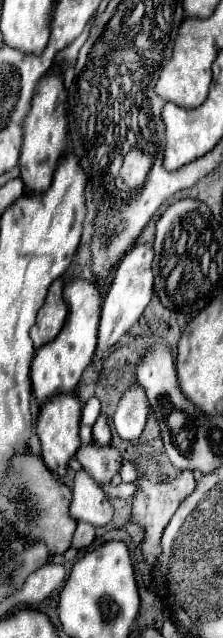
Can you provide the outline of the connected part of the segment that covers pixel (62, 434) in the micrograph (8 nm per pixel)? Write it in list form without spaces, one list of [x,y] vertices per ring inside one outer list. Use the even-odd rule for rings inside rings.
[[[68,393],[68,395],[56,395],[52,397],[40,411],[38,423],[36,423],[36,431],[42,443],[42,459],[46,463],[46,467],[58,475],[64,477],[68,471],[68,461],[76,455],[78,447],[82,445],[80,441],[80,413],[82,413],[82,403],[76,395]]]

